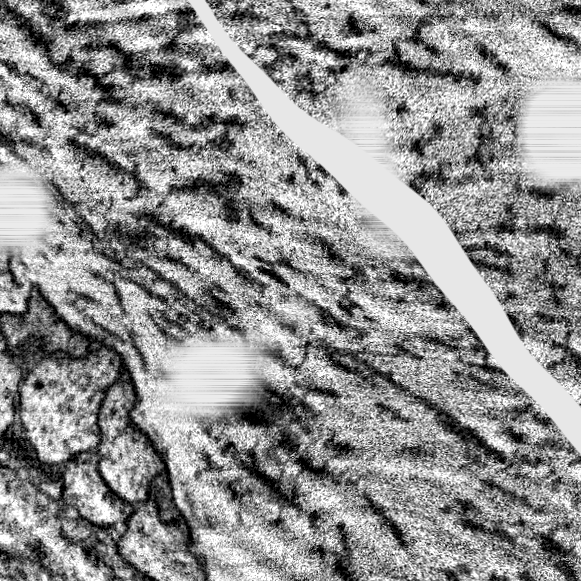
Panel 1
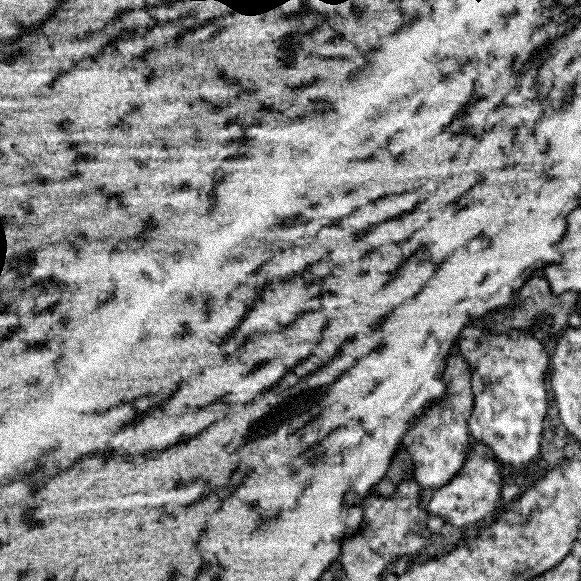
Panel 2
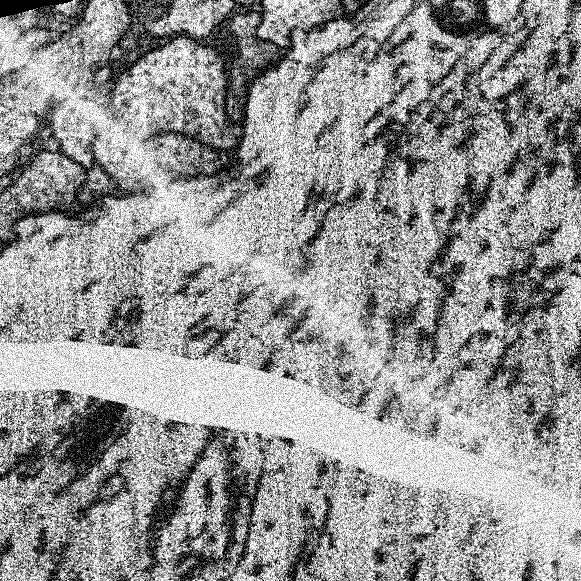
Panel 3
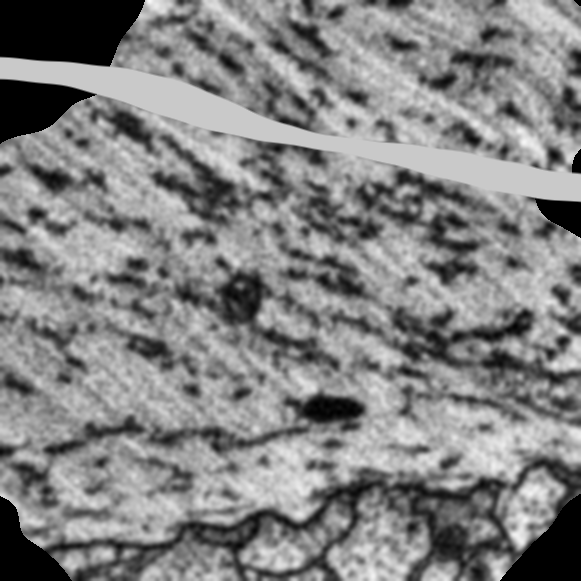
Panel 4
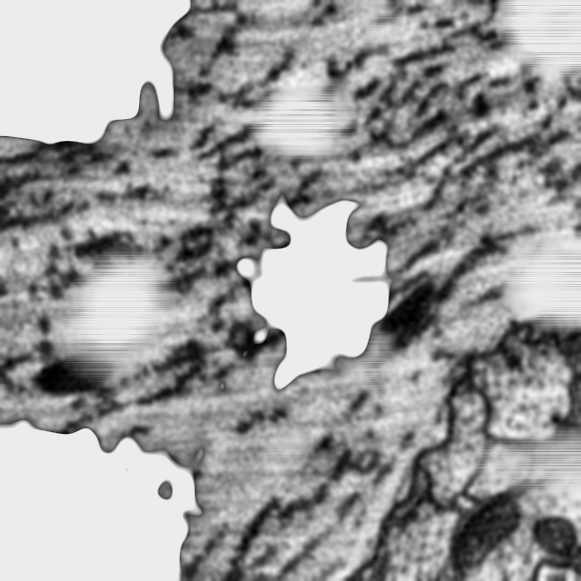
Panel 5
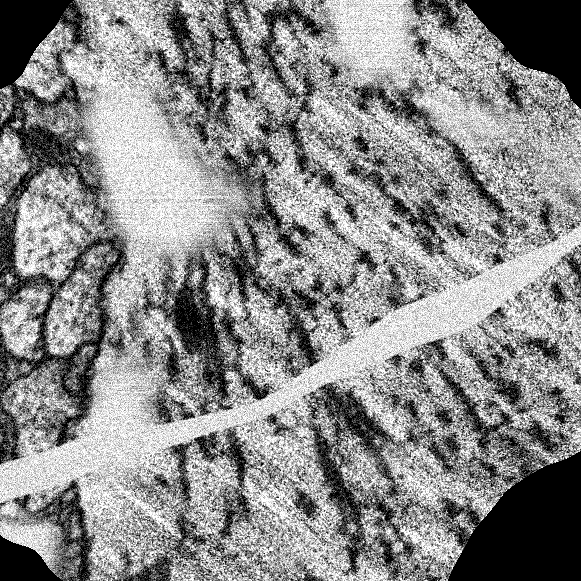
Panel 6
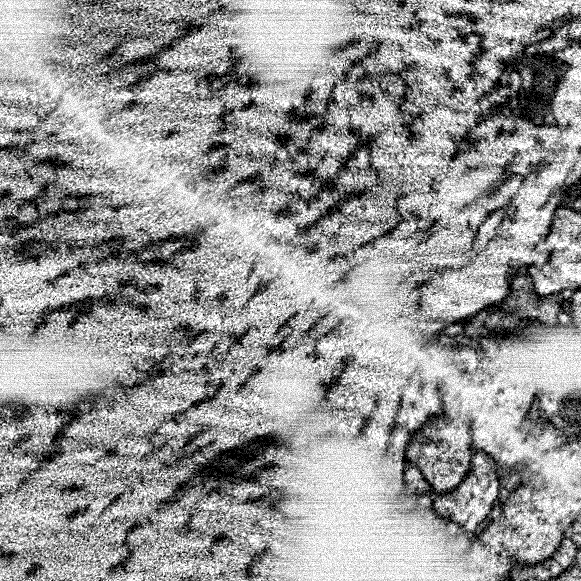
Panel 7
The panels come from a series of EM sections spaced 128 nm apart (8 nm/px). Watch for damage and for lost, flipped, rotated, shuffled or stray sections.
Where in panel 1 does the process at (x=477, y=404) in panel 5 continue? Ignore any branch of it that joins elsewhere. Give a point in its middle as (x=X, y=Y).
(x=127, y=460)

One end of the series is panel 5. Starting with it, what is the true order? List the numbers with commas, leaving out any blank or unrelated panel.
5, 4, 6, 1, 2, 7, 3

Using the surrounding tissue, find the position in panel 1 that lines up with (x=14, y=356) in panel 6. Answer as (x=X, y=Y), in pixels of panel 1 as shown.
(x=100, y=523)

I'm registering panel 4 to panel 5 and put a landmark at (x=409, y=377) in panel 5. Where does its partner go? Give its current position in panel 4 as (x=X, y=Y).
(x=323, y=459)

